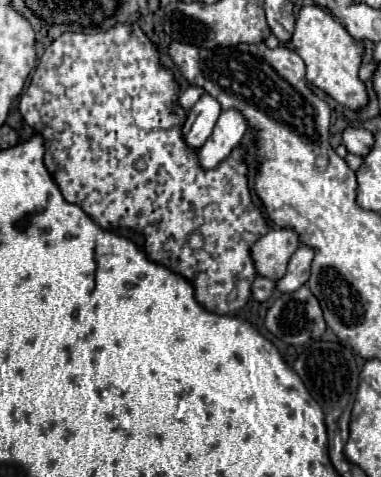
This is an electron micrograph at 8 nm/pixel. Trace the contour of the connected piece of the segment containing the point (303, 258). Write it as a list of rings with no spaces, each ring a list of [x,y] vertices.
[[[300,246],[286,268],[286,274],[276,282],[276,290],[280,292],[294,292],[300,286],[306,284],[306,278],[310,278],[310,258],[314,256],[314,250],[308,246]]]

